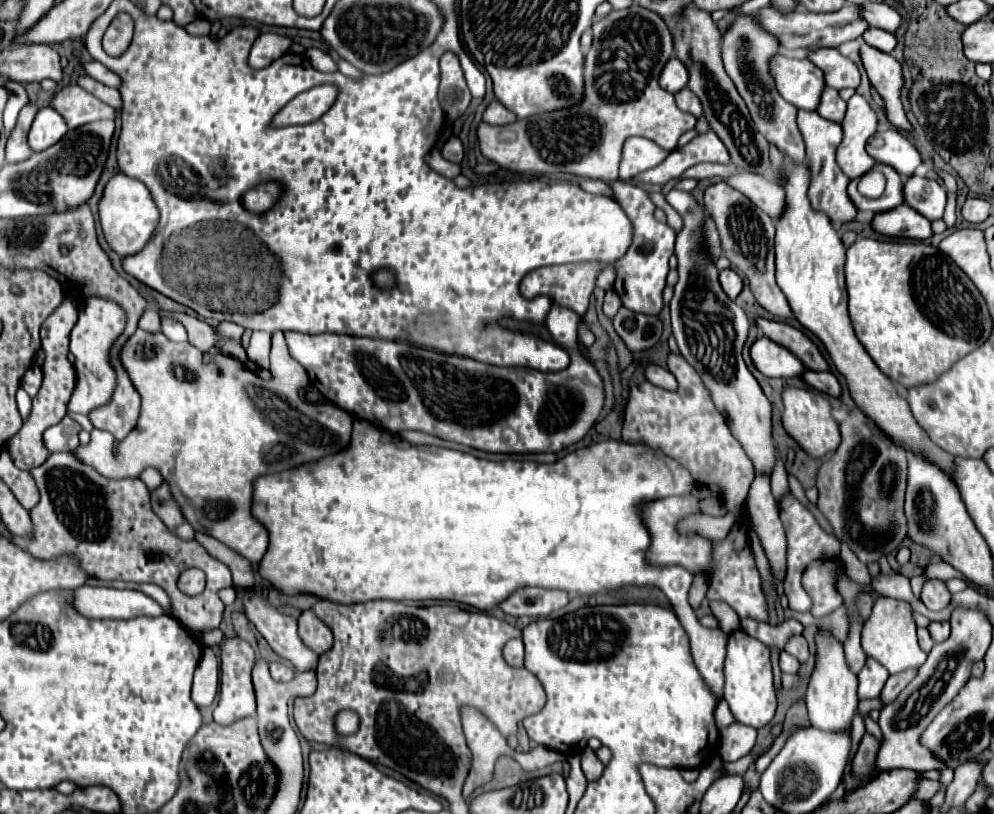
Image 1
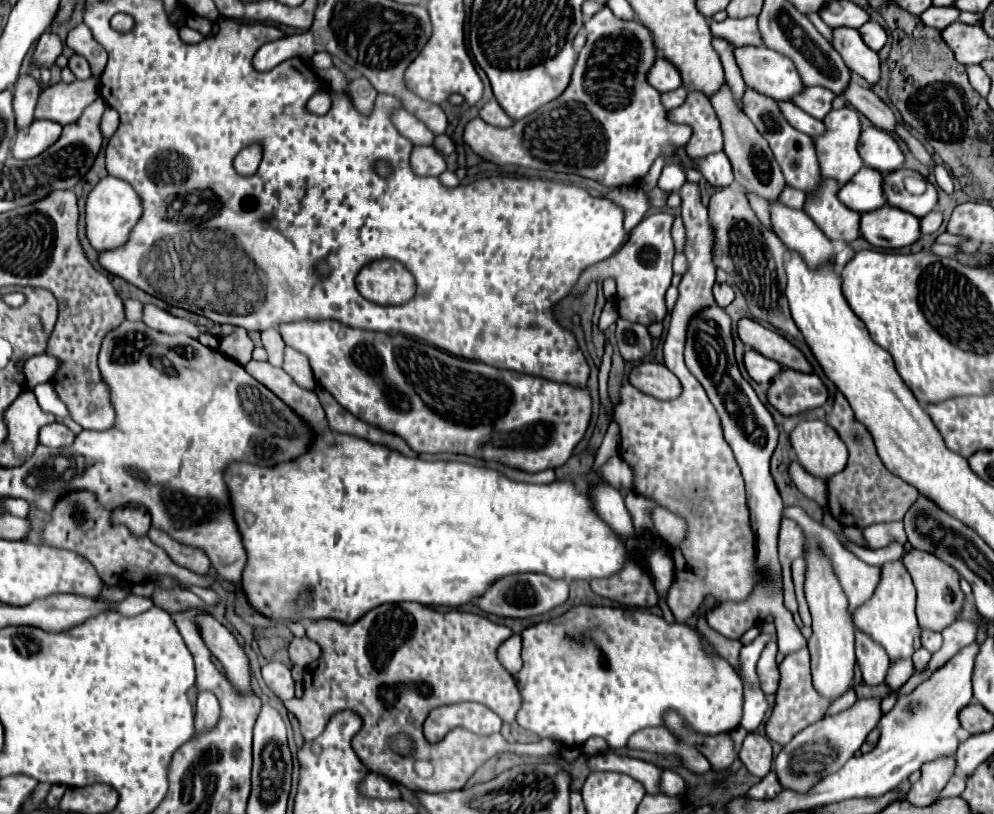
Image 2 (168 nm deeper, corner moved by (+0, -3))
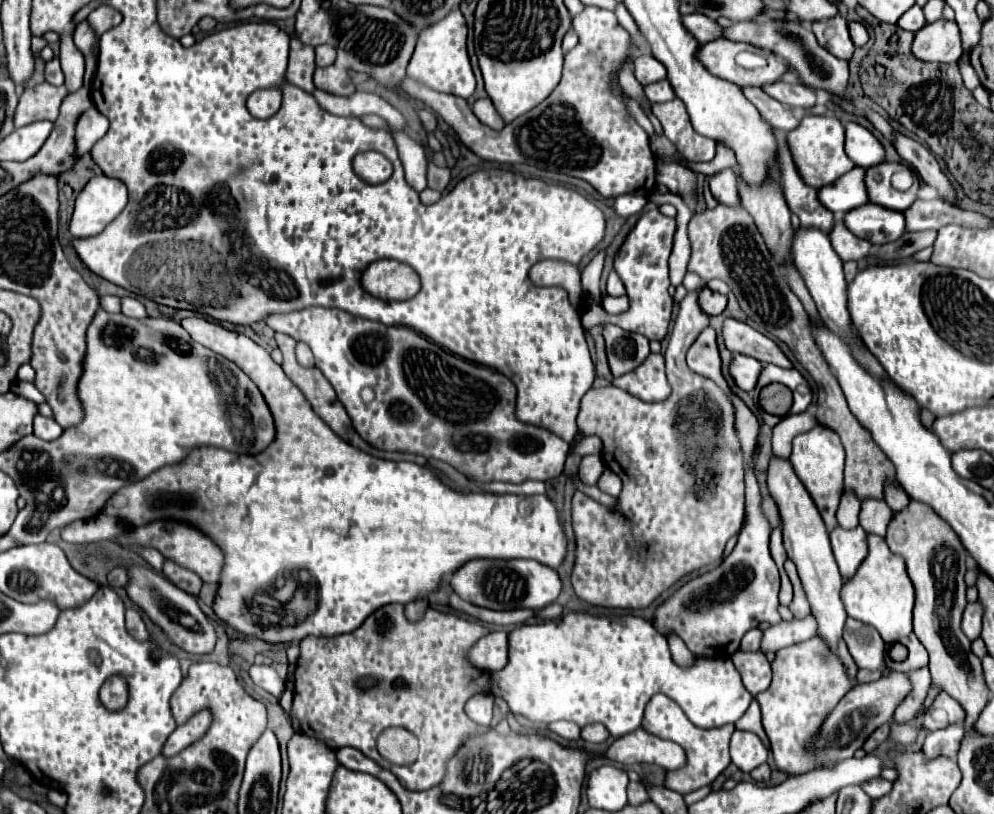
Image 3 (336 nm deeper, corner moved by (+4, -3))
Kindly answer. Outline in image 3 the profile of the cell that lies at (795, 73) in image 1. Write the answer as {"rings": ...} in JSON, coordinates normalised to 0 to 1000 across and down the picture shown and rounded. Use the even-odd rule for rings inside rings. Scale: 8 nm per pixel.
{"rings":[[[718,48],[716,53],[704,55],[704,77],[708,77],[708,82],[712,82],[712,87],[716,87],[716,92],[720,92],[724,97],[732,97],[734,102],[740,102],[744,107],[748,107],[748,104],[767,107],[771,102],[779,102],[793,87],[793,80],[779,65],[757,58],[753,53],[738,53],[732,48]],[[744,63],[765,65],[771,72],[771,82],[746,85],[738,75],[738,70]]]}

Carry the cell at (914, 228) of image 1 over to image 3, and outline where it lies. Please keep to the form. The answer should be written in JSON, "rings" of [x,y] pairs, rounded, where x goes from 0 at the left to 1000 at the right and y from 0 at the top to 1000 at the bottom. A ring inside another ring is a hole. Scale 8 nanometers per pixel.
{"rings":[[[871,249],[871,254],[853,259],[853,264],[849,264],[849,276],[859,289],[865,289],[865,294],[873,294],[879,301],[889,301],[901,296],[909,286],[911,271],[905,259]]]}

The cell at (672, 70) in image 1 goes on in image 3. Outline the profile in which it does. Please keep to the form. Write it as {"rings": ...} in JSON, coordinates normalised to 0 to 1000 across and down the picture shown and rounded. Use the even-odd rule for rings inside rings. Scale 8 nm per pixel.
{"rings":[[[642,68],[638,72],[638,95],[646,104],[652,104],[652,102],[660,102],[664,97],[670,97],[670,85],[656,68]]]}

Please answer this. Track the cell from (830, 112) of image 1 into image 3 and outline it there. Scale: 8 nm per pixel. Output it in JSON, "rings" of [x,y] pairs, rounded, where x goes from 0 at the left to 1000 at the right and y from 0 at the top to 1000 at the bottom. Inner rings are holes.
{"rings":[[[785,97],[785,102],[777,102],[777,107],[767,107],[767,109],[795,134],[801,134],[801,131],[815,134],[821,127],[821,114],[815,107],[809,107],[807,102],[801,102],[801,100],[793,102],[791,97]]]}

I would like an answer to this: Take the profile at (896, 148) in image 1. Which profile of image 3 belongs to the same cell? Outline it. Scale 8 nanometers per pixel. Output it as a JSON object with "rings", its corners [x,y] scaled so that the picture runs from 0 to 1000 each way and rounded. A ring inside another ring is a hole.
{"rings":[[[855,149],[849,154],[849,158],[851,158],[851,190],[859,198],[859,203],[873,208],[889,198],[889,181],[871,156]]]}

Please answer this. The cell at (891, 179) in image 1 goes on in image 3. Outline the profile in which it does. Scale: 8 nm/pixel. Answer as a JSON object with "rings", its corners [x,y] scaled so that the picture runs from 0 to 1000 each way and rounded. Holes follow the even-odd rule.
{"rings":[[[859,205],[841,225],[835,225],[833,230],[825,230],[825,249],[833,254],[833,259],[841,264],[849,264],[869,249],[873,249],[873,237],[869,227],[869,208]]]}

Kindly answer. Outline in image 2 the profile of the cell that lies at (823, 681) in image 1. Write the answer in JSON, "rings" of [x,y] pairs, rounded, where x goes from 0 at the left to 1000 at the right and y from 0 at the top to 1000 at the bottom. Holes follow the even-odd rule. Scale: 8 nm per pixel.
{"rings":[[[813,665],[813,679],[811,684],[811,738],[815,743],[817,753],[817,783],[813,785],[813,800],[815,800],[815,812],[817,812],[817,839],[821,849],[833,859],[841,861],[845,859],[853,846],[861,842],[859,837],[859,768],[853,756],[853,736],[837,701],[837,694],[825,674]]]}

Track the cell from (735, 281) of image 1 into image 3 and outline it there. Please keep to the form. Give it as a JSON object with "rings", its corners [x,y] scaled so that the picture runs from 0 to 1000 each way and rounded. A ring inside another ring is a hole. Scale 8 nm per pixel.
{"rings":[[[712,353],[704,357],[702,362],[702,372],[706,377],[706,382],[710,382],[712,389],[718,389],[718,387],[724,387],[728,380],[730,380],[730,365],[720,360],[720,357],[714,357]]]}

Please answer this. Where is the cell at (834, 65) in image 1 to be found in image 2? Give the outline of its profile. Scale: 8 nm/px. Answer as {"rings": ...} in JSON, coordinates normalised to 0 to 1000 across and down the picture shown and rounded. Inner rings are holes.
{"rings":[[[853,102],[853,107],[849,109],[849,122],[859,131],[863,134],[867,141],[871,141],[883,158],[889,158],[889,161],[899,161],[899,154],[901,154],[901,146],[899,146],[899,139],[895,136],[895,131],[885,124],[885,119],[861,102]]]}

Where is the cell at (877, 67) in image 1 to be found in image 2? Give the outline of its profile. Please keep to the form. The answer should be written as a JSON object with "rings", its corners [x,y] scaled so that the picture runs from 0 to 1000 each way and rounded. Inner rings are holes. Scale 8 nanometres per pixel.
{"rings":[[[843,33],[839,36],[839,60],[847,68],[849,77],[867,92],[873,102],[883,102],[887,85],[885,85],[885,70],[881,63],[873,60],[871,53],[867,53],[867,45],[861,36]]]}

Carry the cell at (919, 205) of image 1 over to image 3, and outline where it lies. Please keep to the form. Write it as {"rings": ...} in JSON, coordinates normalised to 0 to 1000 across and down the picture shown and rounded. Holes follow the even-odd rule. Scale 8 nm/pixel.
{"rings":[[[891,198],[891,200],[885,200],[871,210],[869,225],[873,230],[875,249],[881,249],[891,257],[899,257],[899,259],[911,259],[922,247],[924,222],[913,235],[903,235],[895,227],[895,217],[907,208],[911,208],[909,200],[893,200]]]}

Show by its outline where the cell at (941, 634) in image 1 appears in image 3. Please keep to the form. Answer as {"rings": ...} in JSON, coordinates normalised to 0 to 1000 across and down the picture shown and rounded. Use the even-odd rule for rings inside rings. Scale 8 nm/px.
{"rings":[[[920,778],[913,780],[913,783],[909,783],[907,790],[909,790],[909,792],[913,795],[913,800],[915,800],[913,810],[907,812],[907,814],[899,814],[897,810],[893,810],[893,812],[891,812],[891,819],[893,819],[893,822],[913,827],[913,824],[920,824],[922,819],[932,819],[932,817],[934,817],[934,800],[932,800],[930,792],[922,785]]]}

